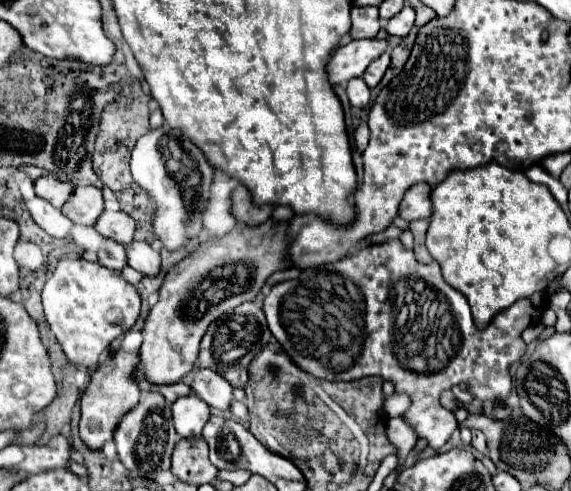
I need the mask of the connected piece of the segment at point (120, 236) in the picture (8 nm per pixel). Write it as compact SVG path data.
M105 210L97 222L95 222L95 230L99 234L103 234L105 238L111 238L115 242L127 244L133 240L133 232L135 232L135 222L131 220L129 214L125 212L109 212Z

